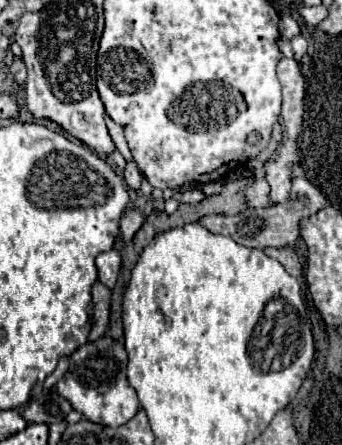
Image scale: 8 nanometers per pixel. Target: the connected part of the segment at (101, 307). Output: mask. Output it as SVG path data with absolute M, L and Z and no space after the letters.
M100 281L94 283L92 287L92 299L94 299L94 323L92 323L92 331L88 335L88 339L98 339L104 335L104 331L108 329L108 321L110 321L110 289L106 285L102 285Z

